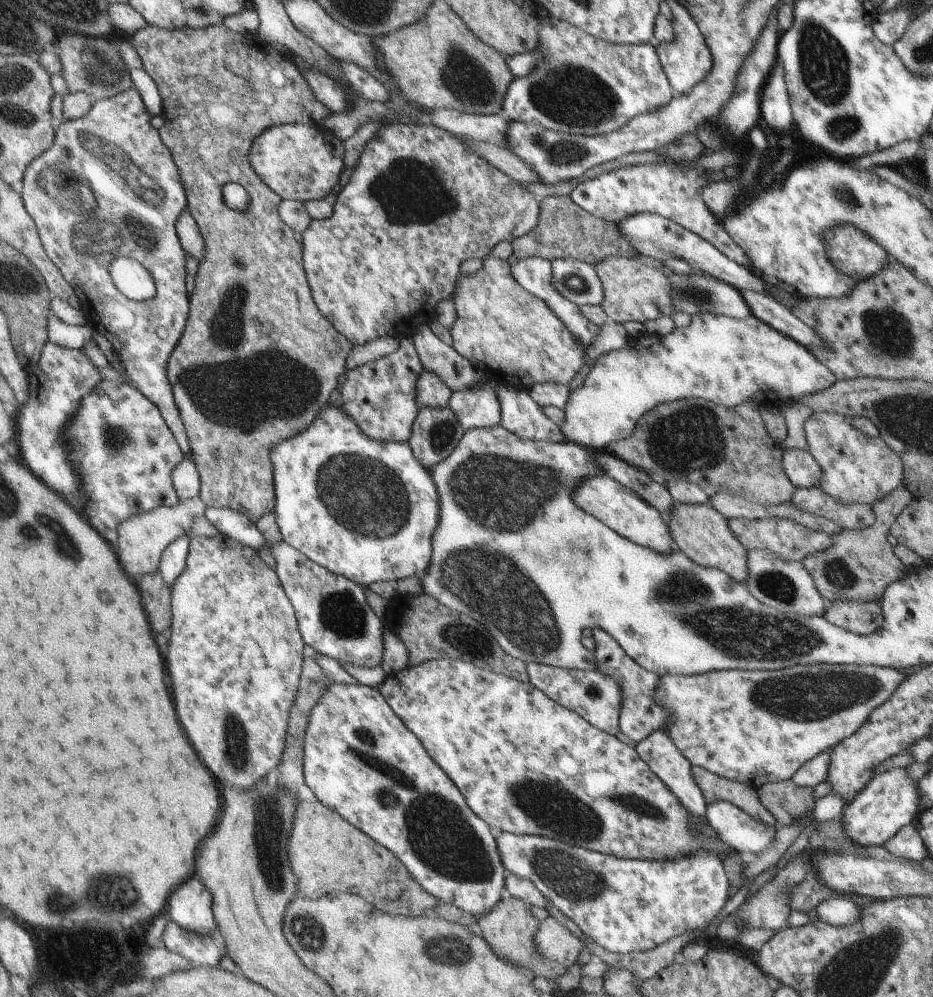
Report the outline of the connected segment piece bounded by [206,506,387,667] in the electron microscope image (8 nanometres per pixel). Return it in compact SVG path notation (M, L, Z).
M229 506L222 509L210 507L206 512L207 517L224 535L238 539L238 542L256 550L269 550L275 557L276 571L297 608L305 641L316 649L319 655L329 656L342 664L350 663L363 667L381 664L385 651L383 632L387 626L368 605L363 587L312 560L288 542L268 542L266 536L258 530L256 522L243 511Z

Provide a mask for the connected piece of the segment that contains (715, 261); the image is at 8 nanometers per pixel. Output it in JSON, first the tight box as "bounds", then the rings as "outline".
{"bounds":[617,213,770,294],"outline":[[[658,213],[633,214],[626,217],[624,221],[618,221],[617,231],[633,249],[644,256],[652,256],[658,260],[665,261],[670,258],[678,258],[687,262],[696,272],[710,275],[723,283],[733,286],[738,291],[754,290],[760,294],[770,294],[768,286],[762,284],[760,278],[752,276],[746,268],[738,266],[736,262],[728,260],[722,252],[718,252],[710,242],[698,236],[695,232],[676,224],[672,219],[666,218]]]}

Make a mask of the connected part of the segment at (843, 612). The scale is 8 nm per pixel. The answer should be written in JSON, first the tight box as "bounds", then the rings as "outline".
{"bounds":[823,600,883,635],"outline":[[[838,600],[826,604],[823,617],[830,623],[859,635],[876,632],[883,626],[882,603],[876,601]]]}

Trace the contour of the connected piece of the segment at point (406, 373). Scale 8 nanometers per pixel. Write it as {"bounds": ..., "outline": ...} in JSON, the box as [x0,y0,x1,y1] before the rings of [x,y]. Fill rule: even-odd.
{"bounds":[341,339,424,443],"outline":[[[399,339],[397,351],[346,373],[341,394],[347,415],[352,416],[371,439],[380,443],[406,443],[420,410],[416,398],[418,381],[424,373],[413,339]]]}

